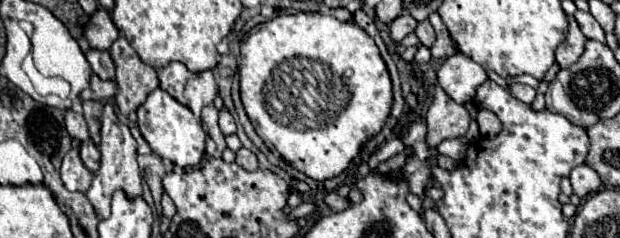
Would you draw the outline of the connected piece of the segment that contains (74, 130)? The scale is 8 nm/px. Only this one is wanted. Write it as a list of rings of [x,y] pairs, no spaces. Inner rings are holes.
[[[71,109],[65,111],[65,125],[71,137],[77,137],[79,141],[87,141],[89,139],[89,131],[87,131],[87,123],[83,119],[81,113],[75,113]]]

